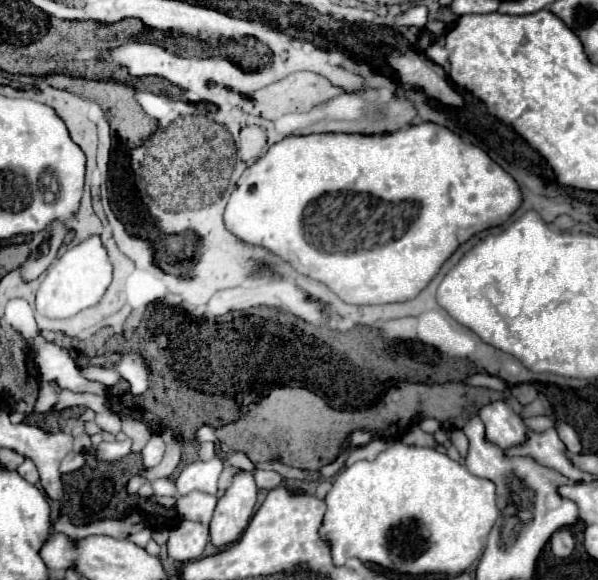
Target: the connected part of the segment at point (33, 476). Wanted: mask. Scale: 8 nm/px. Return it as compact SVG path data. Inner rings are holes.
M29 458L23 460L23 464L17 468L17 472L19 472L27 482L31 482L31 484L39 484L39 472L37 472L37 466L35 466Z

